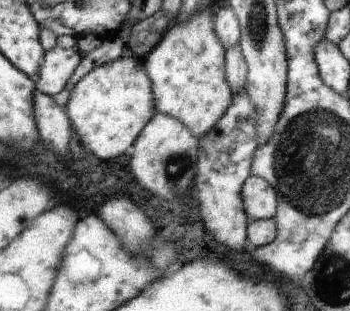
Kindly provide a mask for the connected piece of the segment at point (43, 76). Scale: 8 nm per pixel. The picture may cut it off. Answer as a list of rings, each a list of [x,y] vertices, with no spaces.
[[[55,46],[45,51],[40,71],[34,80],[35,89],[50,96],[60,93],[81,61],[82,53],[78,49]]]

